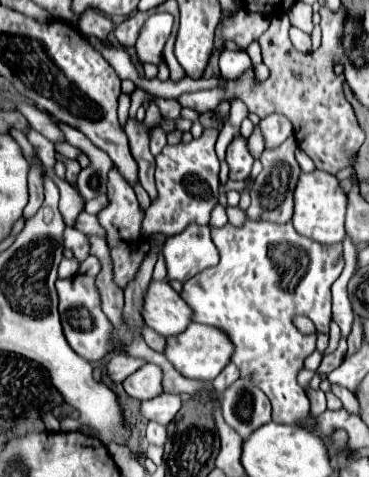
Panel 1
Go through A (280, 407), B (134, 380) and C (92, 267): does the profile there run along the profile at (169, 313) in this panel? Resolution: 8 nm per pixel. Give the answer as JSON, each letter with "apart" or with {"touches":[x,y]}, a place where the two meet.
{"A":{"touches":[186,304]},"B":"apart","C":"apart"}

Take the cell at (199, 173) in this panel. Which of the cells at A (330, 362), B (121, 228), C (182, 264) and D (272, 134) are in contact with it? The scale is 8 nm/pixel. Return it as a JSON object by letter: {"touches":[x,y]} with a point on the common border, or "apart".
{"A":"apart","B":{"touches":[140,225]},"C":{"touches":[185,228]},"D":"apart"}

